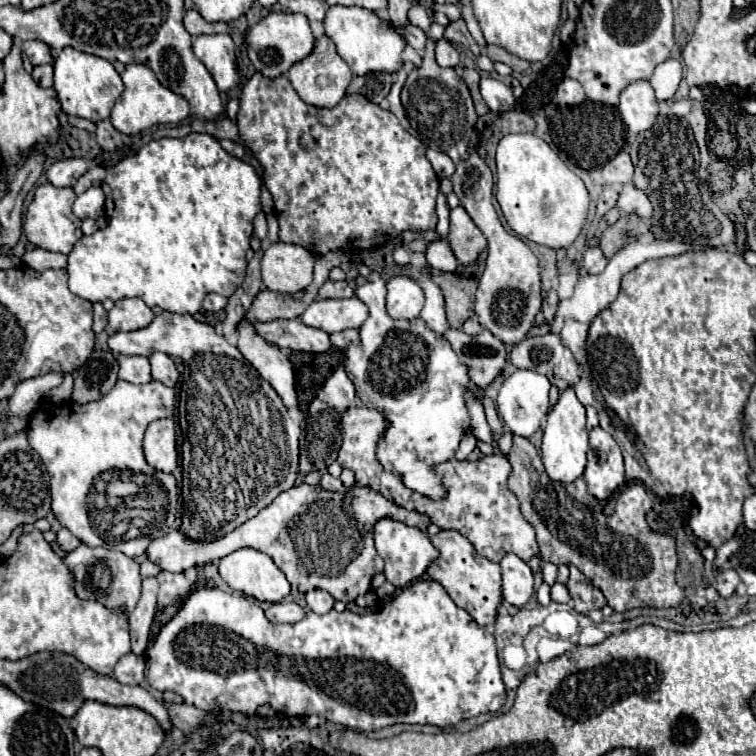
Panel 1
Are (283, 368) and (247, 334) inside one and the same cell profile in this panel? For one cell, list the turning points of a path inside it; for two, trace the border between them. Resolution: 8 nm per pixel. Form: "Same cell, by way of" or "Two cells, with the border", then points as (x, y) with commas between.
Same cell, by way of (264, 351)

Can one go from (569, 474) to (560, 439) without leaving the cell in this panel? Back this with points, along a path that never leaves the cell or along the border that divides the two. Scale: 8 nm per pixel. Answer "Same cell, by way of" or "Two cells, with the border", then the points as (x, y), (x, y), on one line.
Same cell, by way of (566, 457)

